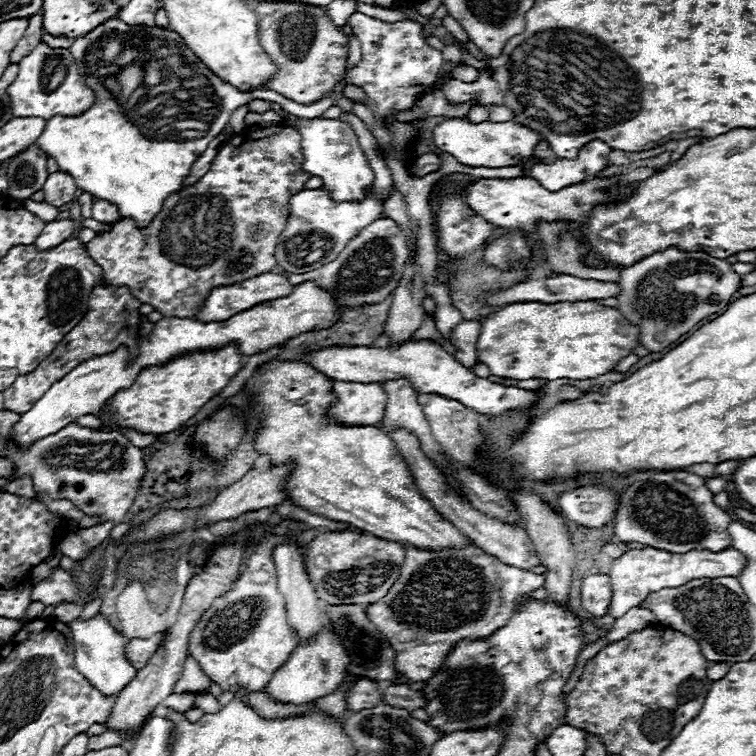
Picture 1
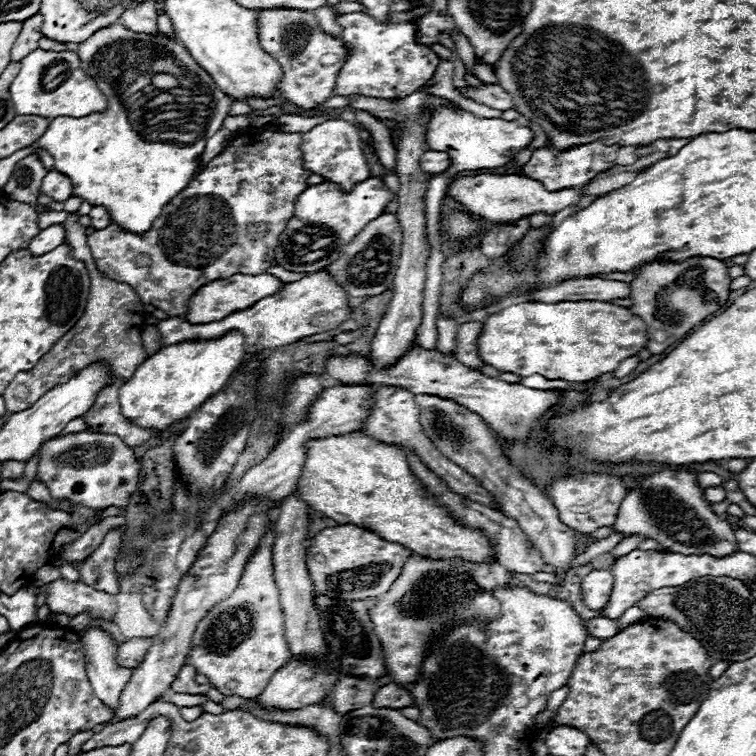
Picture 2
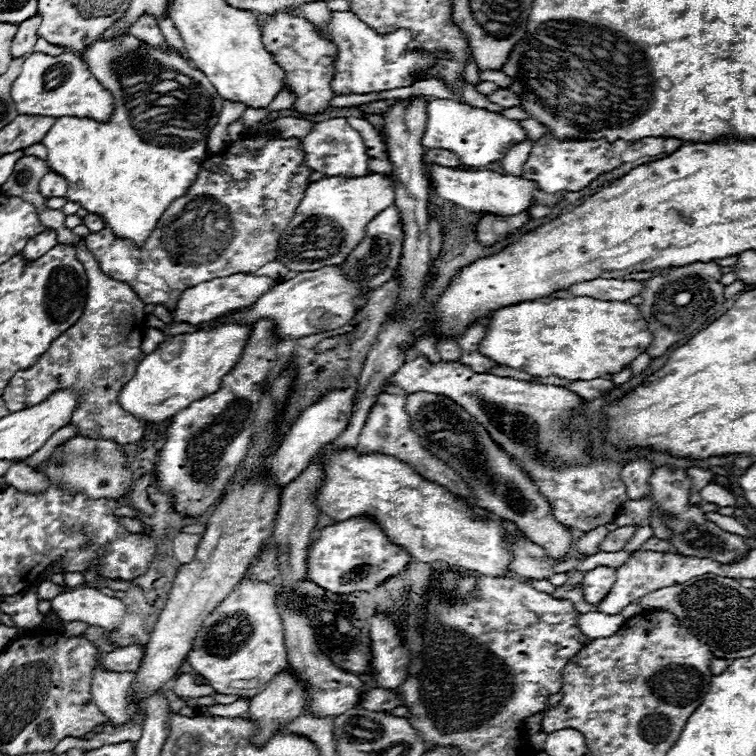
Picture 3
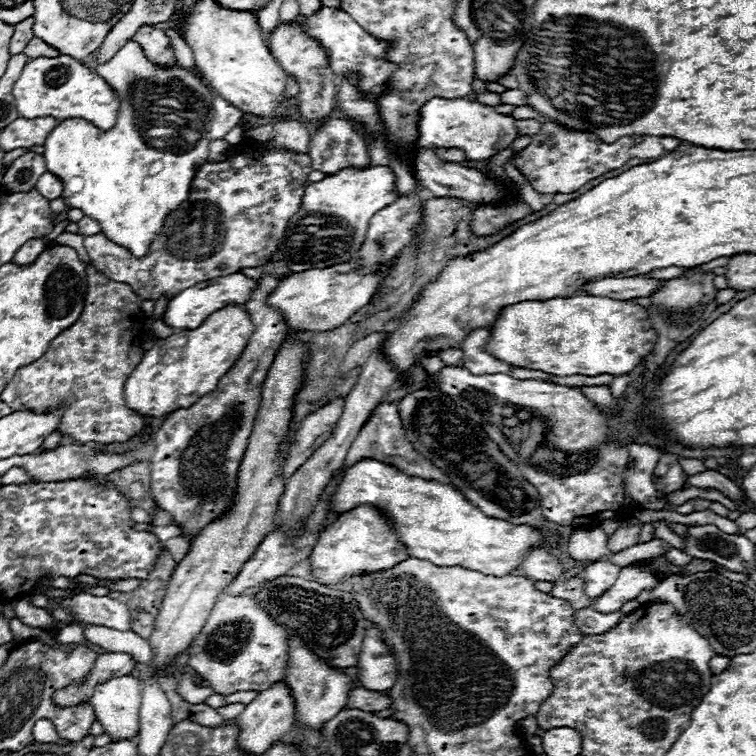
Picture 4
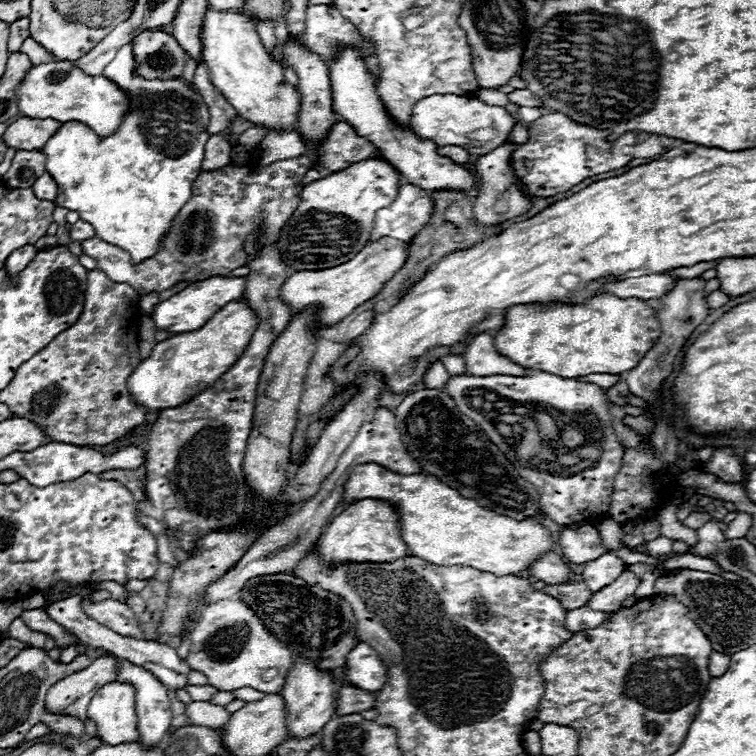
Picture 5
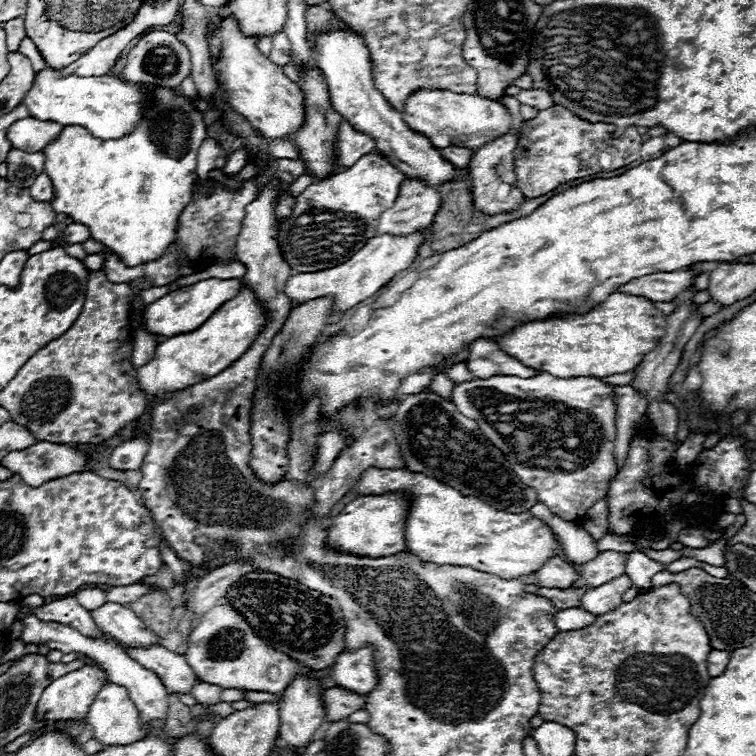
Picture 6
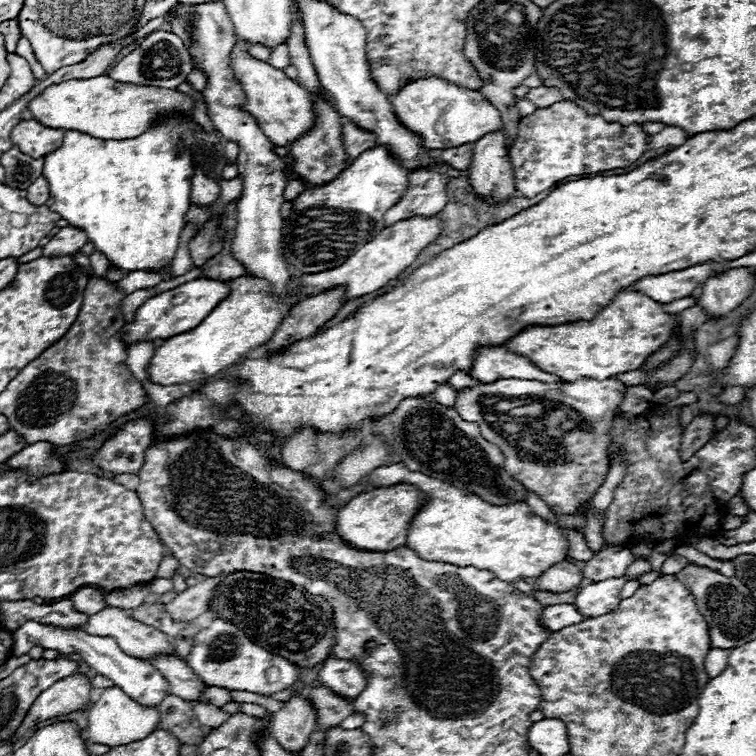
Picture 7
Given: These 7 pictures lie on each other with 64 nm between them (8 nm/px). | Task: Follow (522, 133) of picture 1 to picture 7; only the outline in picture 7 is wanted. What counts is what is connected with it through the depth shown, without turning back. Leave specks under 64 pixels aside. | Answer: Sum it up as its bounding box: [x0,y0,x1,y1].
[388,76,502,150]

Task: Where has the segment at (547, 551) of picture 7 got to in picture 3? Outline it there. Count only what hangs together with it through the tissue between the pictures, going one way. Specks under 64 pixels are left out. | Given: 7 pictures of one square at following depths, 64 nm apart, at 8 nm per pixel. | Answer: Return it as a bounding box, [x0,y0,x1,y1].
[316,448,512,576]

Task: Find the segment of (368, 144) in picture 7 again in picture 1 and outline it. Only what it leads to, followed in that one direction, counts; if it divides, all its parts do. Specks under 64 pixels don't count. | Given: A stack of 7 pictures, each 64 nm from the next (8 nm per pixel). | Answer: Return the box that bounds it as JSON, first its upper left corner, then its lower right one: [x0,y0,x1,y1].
[296,118,374,200]

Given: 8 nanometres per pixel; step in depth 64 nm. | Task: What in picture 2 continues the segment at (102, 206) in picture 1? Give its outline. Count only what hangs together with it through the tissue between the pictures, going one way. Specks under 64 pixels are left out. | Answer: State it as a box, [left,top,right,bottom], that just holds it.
[88,206,112,230]

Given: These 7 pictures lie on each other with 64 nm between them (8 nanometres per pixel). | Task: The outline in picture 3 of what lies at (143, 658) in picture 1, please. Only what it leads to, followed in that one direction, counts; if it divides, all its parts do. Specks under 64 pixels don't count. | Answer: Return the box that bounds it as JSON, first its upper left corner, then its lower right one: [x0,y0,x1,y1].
[100,646,142,672]

